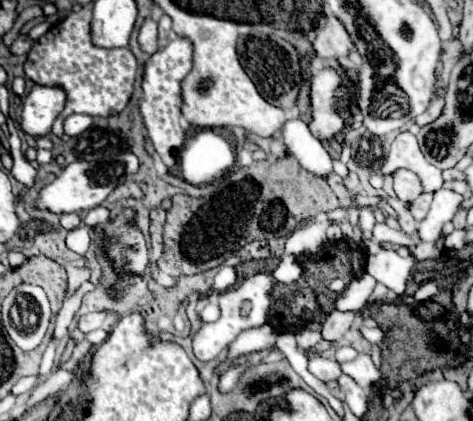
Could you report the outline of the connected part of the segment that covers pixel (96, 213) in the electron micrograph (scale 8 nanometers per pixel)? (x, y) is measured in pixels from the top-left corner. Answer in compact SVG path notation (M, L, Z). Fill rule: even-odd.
M95 207L85 215L83 223L89 227L99 227L99 225L109 223L109 219L111 219L111 211L107 207Z

